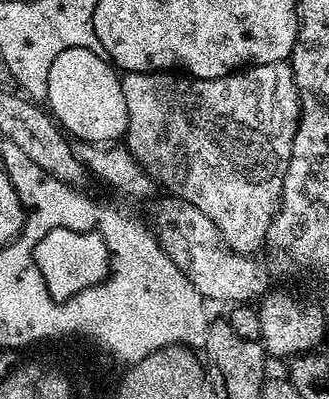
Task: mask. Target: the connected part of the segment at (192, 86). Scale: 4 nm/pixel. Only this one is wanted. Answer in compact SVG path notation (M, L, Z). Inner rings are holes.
M278 61L272 65L253 65L226 77L204 81L171 71L123 73L121 78L130 105L126 148L135 159L151 166L172 189L183 193L185 201L193 203L197 211L205 211L230 249L258 254L258 249L264 248L267 232L279 209L293 135L299 126L299 92L290 64Z

